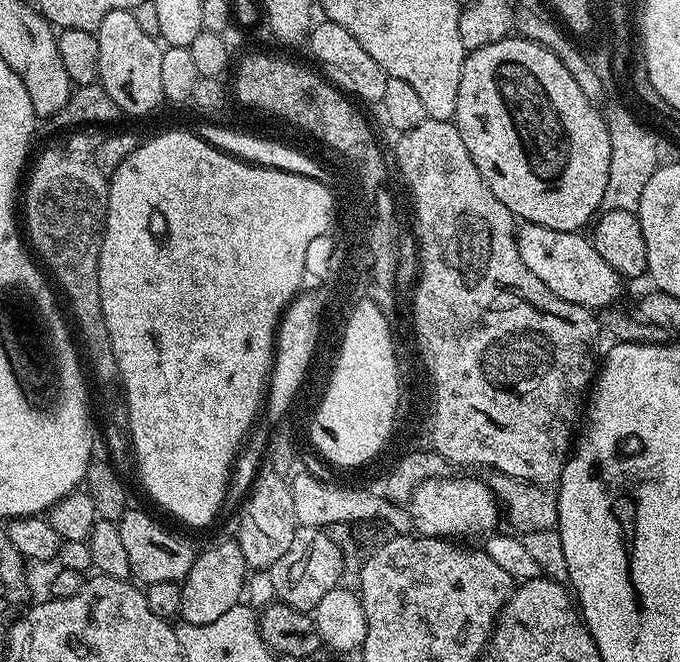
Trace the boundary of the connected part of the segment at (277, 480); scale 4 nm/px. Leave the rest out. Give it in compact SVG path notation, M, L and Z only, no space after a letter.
M264 470L256 477L252 483L252 489L245 496L243 504L239 505L240 525L236 528L234 539L240 545L242 554L246 558L249 569L271 569L274 562L278 562L278 558L282 558L282 554L286 554L286 550L290 550L290 542L294 542L294 534L298 527L295 518L294 499L291 493L289 481L276 470Z

